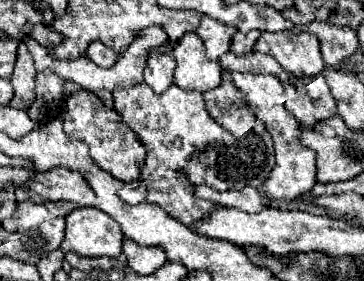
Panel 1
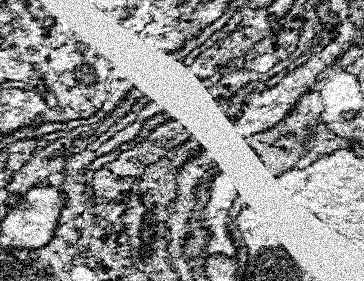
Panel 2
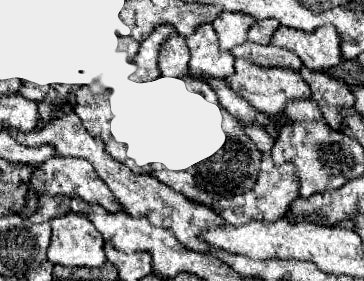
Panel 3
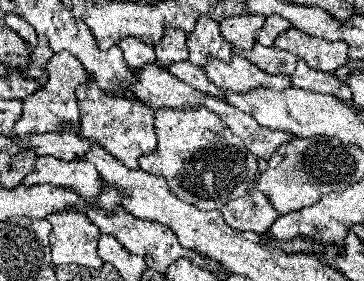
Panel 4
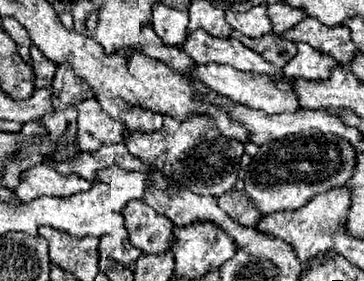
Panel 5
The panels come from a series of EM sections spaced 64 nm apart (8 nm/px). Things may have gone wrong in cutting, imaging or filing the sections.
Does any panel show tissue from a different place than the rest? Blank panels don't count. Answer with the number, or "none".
2

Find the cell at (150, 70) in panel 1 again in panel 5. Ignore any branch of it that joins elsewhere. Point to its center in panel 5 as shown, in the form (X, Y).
(170, 25)

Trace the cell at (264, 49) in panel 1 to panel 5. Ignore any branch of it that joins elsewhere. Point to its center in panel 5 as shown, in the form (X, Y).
(335, 42)

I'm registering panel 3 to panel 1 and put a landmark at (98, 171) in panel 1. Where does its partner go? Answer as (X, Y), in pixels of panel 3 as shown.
(112, 163)

